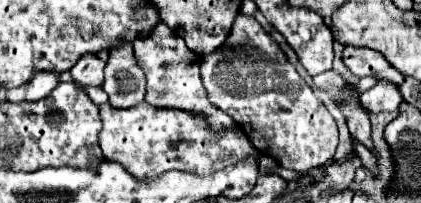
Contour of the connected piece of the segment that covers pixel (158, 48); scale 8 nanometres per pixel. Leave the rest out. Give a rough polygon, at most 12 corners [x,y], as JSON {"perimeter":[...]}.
{"perimeter":[[164,22],[134,56],[148,104],[236,126],[208,100],[200,56]]}

